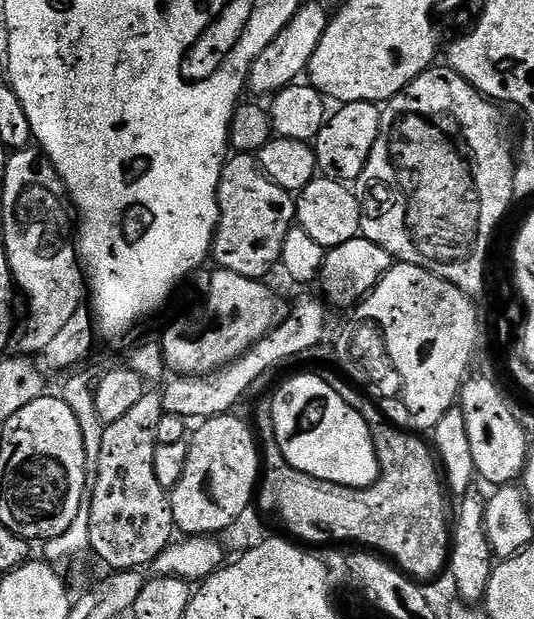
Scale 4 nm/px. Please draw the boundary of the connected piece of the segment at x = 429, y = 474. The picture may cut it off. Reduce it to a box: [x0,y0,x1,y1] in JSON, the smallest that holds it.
[338,405,452,581]

